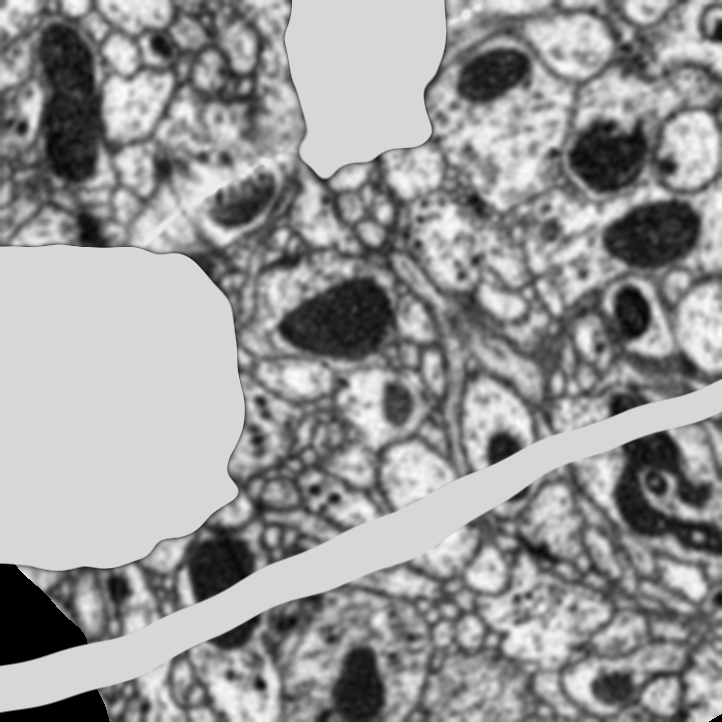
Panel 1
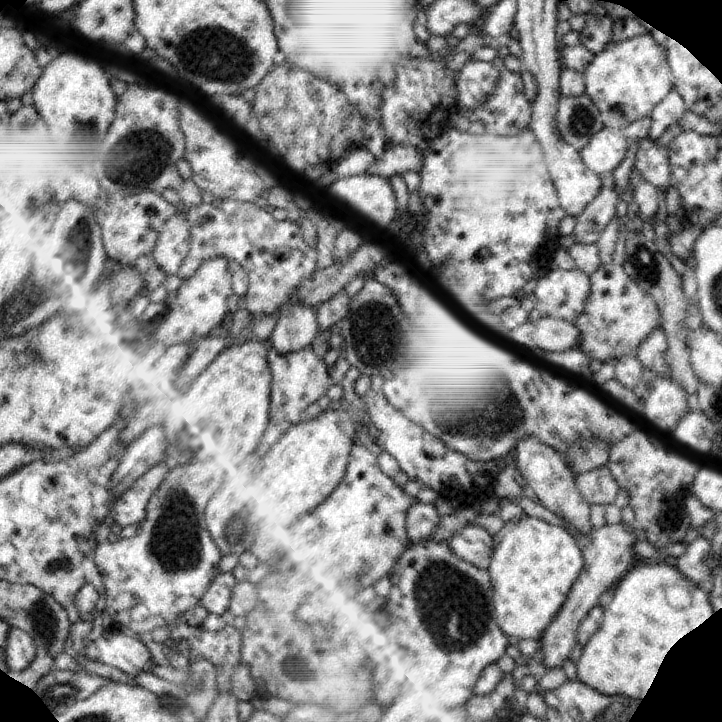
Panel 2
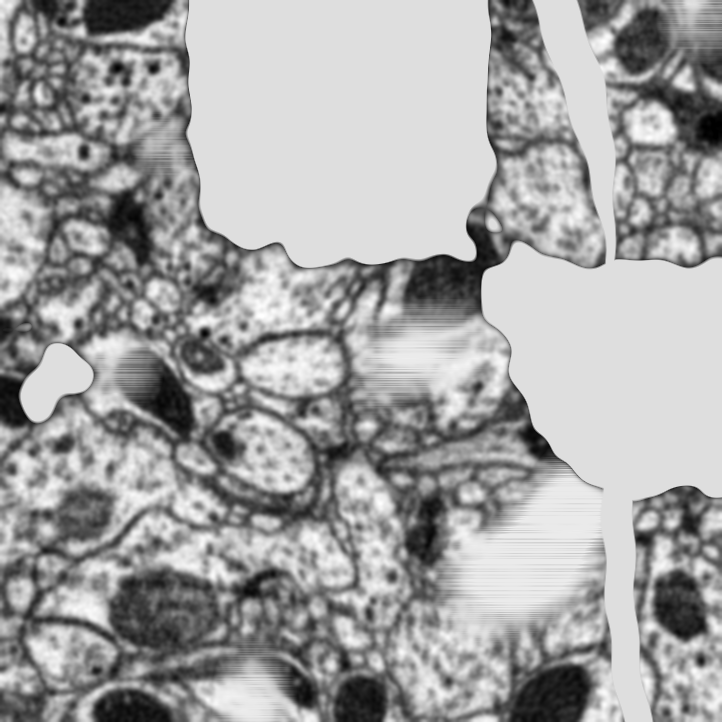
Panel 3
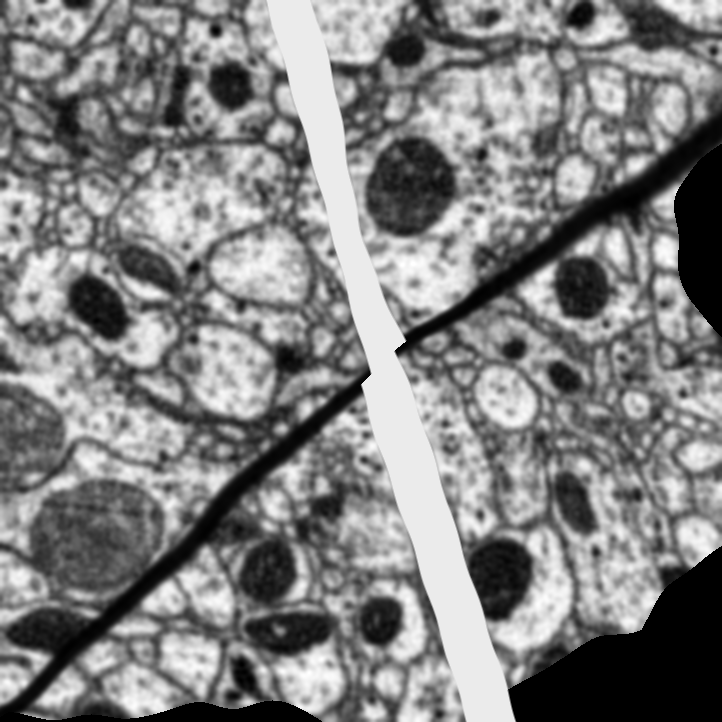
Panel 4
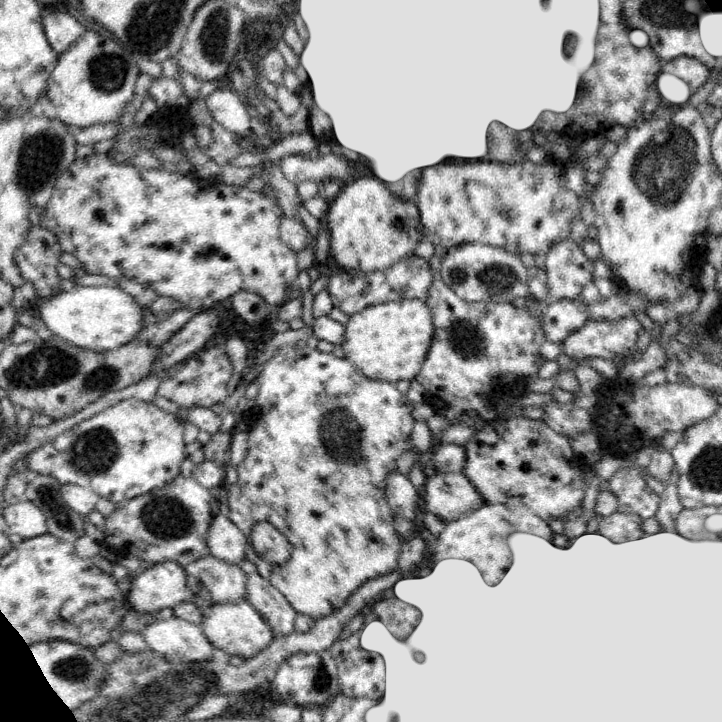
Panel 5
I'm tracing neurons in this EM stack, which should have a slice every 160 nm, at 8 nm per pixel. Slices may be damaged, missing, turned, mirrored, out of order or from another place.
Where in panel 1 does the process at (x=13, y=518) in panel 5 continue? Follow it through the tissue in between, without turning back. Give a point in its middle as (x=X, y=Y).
(x=120, y=51)

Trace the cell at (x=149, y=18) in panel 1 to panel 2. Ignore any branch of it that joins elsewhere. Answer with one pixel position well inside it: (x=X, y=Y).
(x=628, y=81)

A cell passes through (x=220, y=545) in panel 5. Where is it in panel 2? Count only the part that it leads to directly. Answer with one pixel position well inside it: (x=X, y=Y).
(x=548, y=333)

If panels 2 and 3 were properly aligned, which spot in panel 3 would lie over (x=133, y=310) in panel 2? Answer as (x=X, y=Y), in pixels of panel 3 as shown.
(x=265, y=582)

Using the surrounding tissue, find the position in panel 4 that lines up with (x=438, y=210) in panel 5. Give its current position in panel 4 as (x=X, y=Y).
(x=167, y=349)

